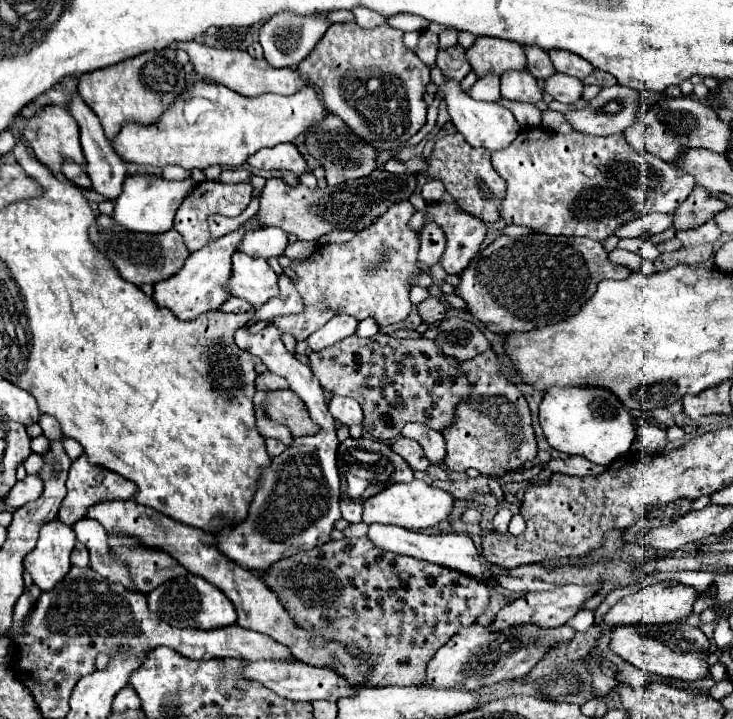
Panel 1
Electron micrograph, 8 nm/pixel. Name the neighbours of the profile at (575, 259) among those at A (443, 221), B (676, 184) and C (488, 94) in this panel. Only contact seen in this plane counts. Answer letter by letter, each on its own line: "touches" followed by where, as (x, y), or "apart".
A: touches (471, 260)
B: touches (568, 235)
C: apart

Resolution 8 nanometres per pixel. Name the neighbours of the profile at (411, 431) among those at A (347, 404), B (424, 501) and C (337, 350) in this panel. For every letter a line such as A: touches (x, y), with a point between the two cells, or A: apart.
A: apart
B: apart
C: touches (422, 423)

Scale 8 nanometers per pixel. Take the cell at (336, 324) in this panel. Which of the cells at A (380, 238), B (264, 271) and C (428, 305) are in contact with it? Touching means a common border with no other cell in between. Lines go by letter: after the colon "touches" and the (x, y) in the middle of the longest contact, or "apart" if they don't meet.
A: touches (331, 318)
B: apart
C: apart

